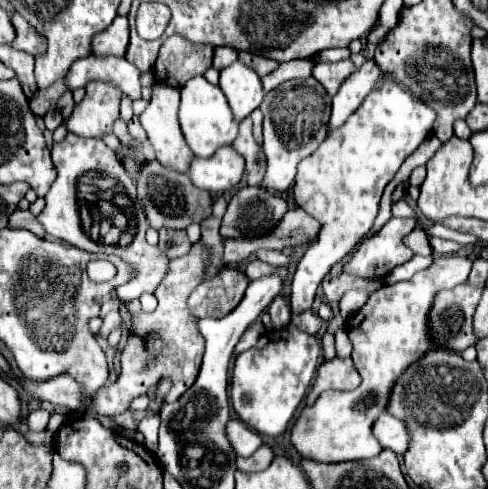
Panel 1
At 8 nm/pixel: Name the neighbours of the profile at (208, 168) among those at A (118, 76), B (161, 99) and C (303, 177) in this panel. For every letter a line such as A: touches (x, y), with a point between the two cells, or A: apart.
A: apart
B: touches (190, 164)
C: apart

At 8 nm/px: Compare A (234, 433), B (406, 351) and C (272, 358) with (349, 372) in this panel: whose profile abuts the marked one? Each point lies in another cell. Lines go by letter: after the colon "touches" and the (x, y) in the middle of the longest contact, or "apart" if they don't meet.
A: apart
B: touches (341, 390)
C: touches (312, 381)

